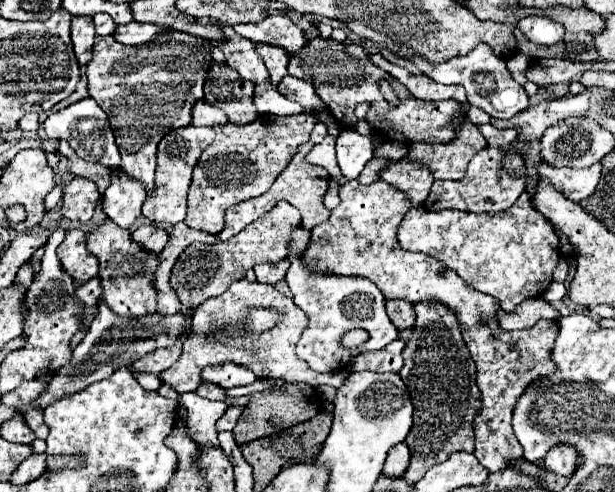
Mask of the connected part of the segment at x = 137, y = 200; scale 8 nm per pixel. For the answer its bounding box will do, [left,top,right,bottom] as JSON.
[103,169,147,229]

